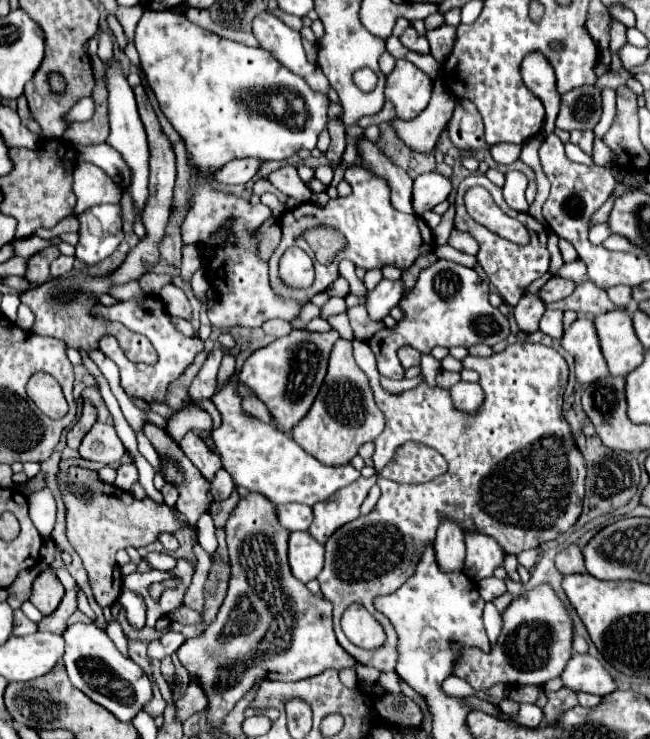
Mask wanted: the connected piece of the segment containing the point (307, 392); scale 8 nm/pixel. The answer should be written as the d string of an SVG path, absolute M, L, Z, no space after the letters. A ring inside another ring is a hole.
M292 330L292 334L278 338L272 344L256 350L244 362L244 368L238 376L268 406L268 410L276 418L278 430L288 434L310 410L310 406L322 386L322 380L326 376L330 350L338 338L340 336L336 330L328 330L328 332Z

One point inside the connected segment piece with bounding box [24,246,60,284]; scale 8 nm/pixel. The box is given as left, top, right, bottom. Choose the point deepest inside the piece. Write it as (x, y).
(39, 265)

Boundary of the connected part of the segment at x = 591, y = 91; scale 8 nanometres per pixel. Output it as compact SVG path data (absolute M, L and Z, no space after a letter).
M578 86L562 96L556 126L570 132L588 128L594 130L602 116L602 98L596 86Z

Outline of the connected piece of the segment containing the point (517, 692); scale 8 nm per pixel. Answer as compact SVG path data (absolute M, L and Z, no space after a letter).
M517 686L510 691L509 697L516 702L520 702L520 704L535 704L540 692L542 692L542 687L540 686Z

